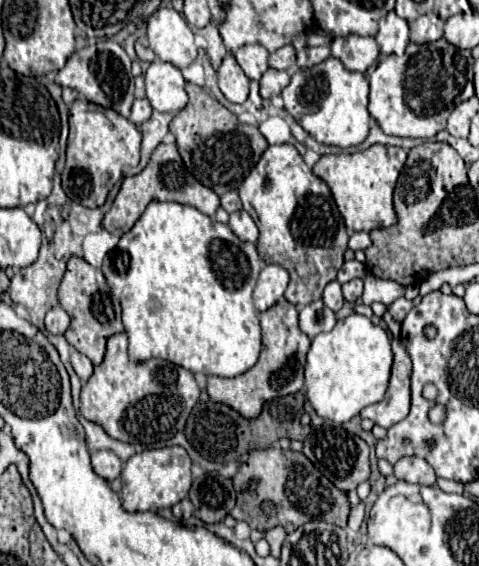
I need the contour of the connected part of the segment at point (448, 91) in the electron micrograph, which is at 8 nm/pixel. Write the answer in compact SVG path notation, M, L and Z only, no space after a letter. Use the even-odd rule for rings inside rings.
M444 38L430 44L410 44L404 56L388 56L378 62L370 80L368 112L384 134L400 138L434 138L446 128L446 120L454 110L456 90L456 48Z

